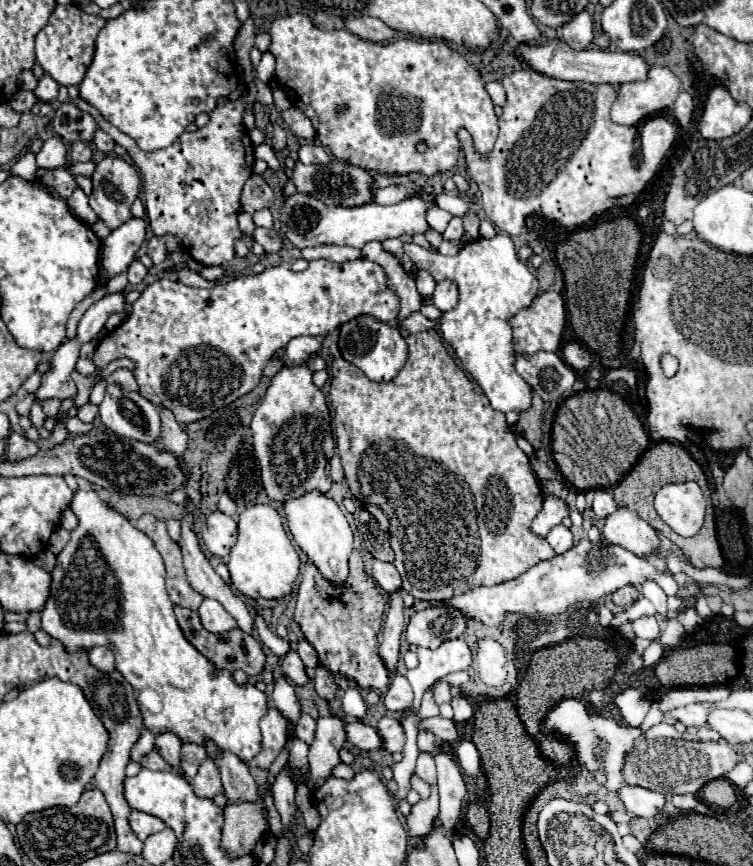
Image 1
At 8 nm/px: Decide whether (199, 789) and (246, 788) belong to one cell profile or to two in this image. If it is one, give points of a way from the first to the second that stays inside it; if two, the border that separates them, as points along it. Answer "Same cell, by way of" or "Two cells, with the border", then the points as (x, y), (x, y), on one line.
Two cells, with the border (208, 758), (212, 758), (214, 760), (214, 763), (218, 766), (218, 769), (220, 770), (221, 782), (223, 785), (223, 794)

